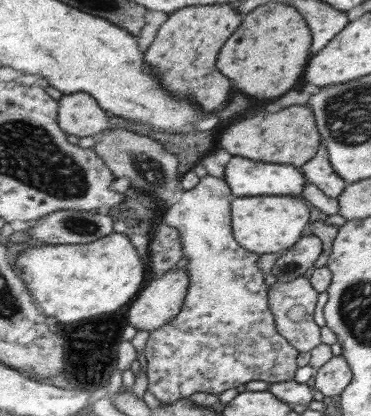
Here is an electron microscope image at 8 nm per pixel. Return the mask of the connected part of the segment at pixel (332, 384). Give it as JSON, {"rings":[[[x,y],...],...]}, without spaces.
{"rings":[[[332,356],[314,375],[314,388],[324,397],[338,395],[351,381],[351,372],[346,360],[340,356]]]}

